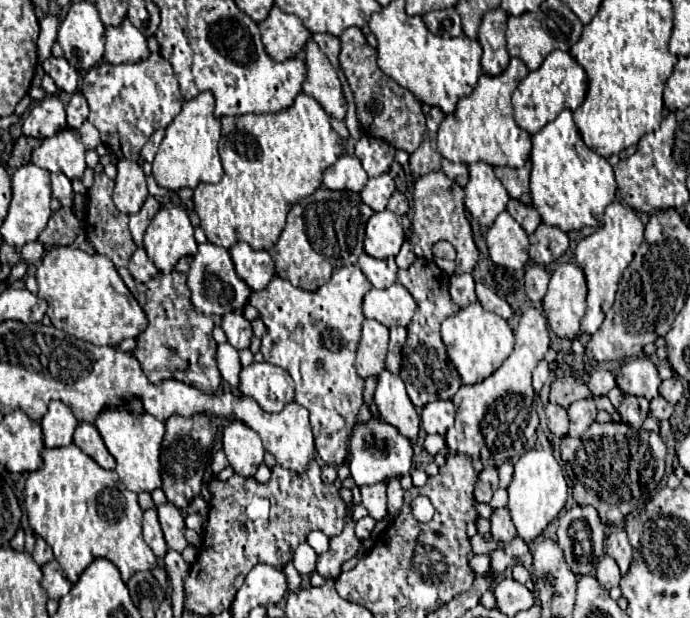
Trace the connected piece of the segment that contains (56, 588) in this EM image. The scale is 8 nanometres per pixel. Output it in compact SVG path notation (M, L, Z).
M50 560L42 566L42 574L44 574L44 580L42 580L42 586L46 588L48 596L54 598L54 600L60 600L62 596L66 596L70 592L70 582L66 580L60 564L56 560Z

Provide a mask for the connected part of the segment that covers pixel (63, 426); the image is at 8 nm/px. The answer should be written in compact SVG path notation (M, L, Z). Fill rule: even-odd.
M54 400L40 424L46 448L60 448L72 444L72 434L78 426L78 420L74 418L72 410L66 404Z

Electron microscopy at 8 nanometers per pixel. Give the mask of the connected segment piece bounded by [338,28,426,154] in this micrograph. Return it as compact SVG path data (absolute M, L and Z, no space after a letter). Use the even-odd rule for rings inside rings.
M348 28L340 36L340 42L342 42L342 50L338 56L340 60L338 66L344 72L348 86L354 94L362 132L368 136L378 136L380 140L386 140L394 148L412 154L420 146L426 132L426 118L422 114L422 104L408 90L398 86L394 80L390 80L390 76L386 76L382 70L378 72L378 64L376 64L378 52L376 48L368 46L360 28ZM378 106L380 106L380 114L378 114Z

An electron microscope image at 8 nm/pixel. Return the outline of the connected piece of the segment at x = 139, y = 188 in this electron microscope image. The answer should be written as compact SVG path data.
M120 160L116 188L114 188L116 208L124 214L134 214L138 212L138 208L142 208L146 196L148 190L146 190L146 176L142 172L142 166L132 160Z

